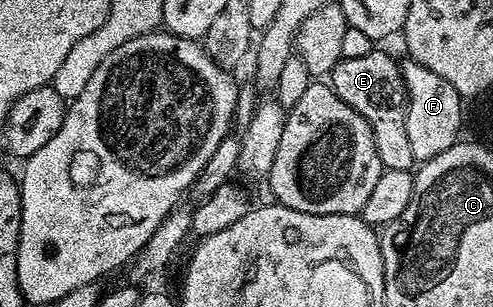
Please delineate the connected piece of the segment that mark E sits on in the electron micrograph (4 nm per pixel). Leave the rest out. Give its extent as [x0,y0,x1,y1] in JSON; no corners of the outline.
[330,47,414,170]

